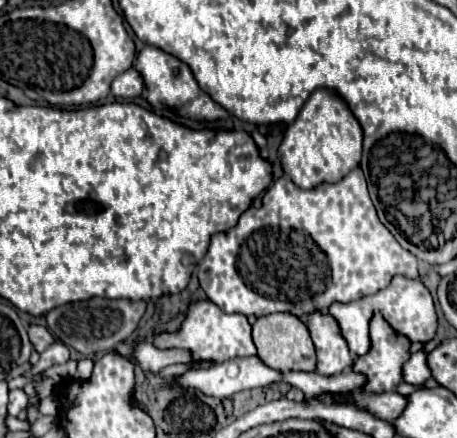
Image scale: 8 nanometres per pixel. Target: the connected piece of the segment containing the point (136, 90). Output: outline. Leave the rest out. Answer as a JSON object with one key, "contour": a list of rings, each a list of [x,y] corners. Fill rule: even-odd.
{"contour":[[[128,69],[128,71],[120,73],[120,75],[112,81],[110,91],[112,91],[114,97],[134,99],[134,97],[138,97],[138,95],[142,93],[142,87],[144,87],[144,83],[142,83],[142,77],[138,75],[138,71]]]}

